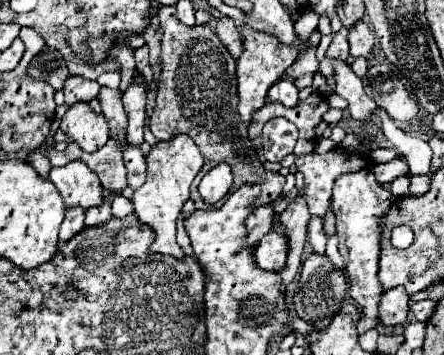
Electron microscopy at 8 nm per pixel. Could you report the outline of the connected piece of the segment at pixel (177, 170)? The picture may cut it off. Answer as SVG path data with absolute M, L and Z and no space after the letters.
M177 133L169 141L157 141L157 145L151 147L151 151L145 159L147 159L145 185L135 189L135 193L131 197L135 215L137 215L139 223L153 227L153 231L157 233L155 243L151 245L151 251L173 255L173 257L181 259L185 253L181 251L181 247L175 241L175 221L183 209L183 203L189 199L189 187L191 187L195 175L203 167L203 155L189 135Z

